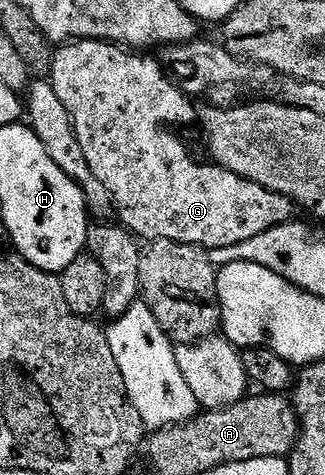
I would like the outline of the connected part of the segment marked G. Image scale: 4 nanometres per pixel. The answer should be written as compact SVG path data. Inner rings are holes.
M74 40L53 51L50 83L74 122L78 146L82 146L94 178L106 186L118 216L120 212L119 223L141 241L173 240L215 250L238 246L250 238L258 238L266 230L297 219L298 206L289 196L266 190L215 162L199 164L188 153L187 146L168 128L191 120L193 123L198 108L192 105L195 103L188 93L169 77L155 55L141 54L108 40Z

